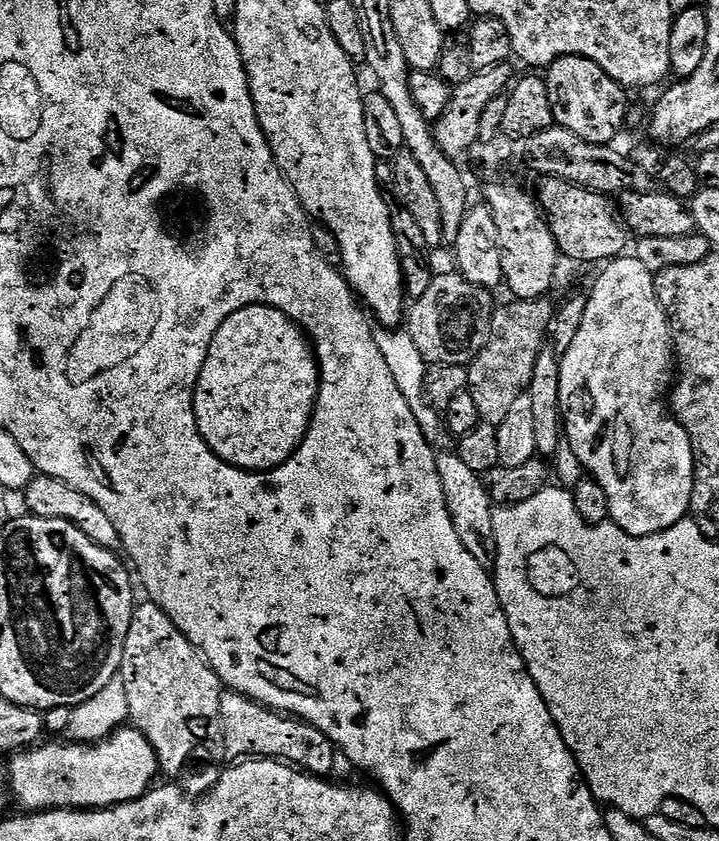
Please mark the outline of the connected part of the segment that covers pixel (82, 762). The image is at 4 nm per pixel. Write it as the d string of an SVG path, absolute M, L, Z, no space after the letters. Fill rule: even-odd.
M120 730L107 742L95 746L28 750L12 768L11 787L36 792L28 800L32 810L105 810L139 801L161 771L152 743L139 730ZM37 751L37 752L36 752ZM52 788L52 797L48 791Z

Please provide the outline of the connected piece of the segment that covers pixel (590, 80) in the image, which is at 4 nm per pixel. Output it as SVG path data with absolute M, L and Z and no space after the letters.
M577 56L557 60L555 71L560 71L560 96L568 107L566 126L591 144L611 145L612 139L620 132L620 127L628 120L628 96L626 89L619 84L602 66Z

